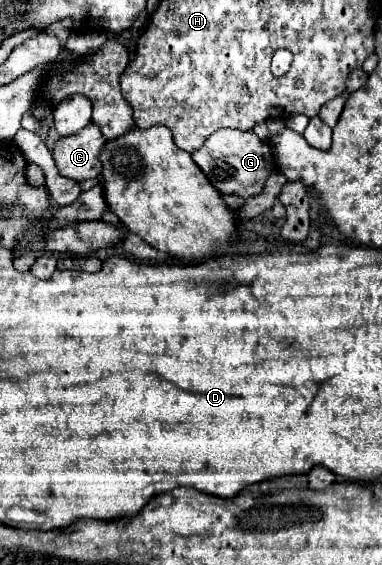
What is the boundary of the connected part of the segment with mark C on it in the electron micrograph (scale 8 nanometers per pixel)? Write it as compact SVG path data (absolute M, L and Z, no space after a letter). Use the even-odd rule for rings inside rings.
M94 122L84 126L74 136L60 138L52 150L58 172L76 182L86 178L98 178L102 172L100 152L104 144L106 140L100 132L100 126Z

